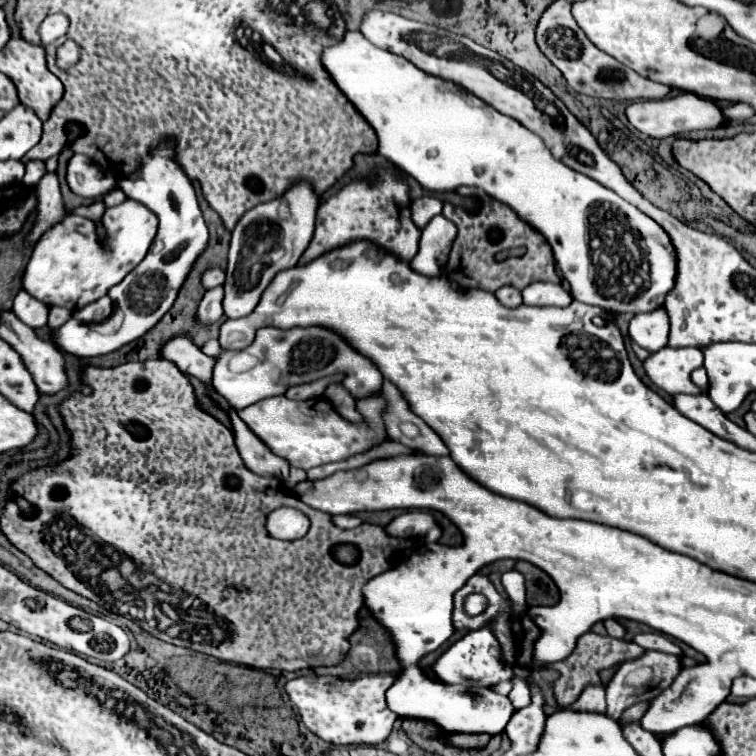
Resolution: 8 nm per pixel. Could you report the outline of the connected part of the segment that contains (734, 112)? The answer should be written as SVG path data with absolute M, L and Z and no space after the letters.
M738 103L738 105L724 105L720 107L722 115L726 119L738 119L738 121L744 121L744 119L750 119L754 115L754 111L750 107L746 107L744 103Z

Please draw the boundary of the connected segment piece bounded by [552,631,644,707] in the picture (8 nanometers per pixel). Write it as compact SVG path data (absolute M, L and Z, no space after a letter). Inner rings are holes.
M584 633L580 639L578 639L578 645L574 649L574 653L560 661L560 663L554 663L552 669L558 669L560 671L560 679L554 683L554 693L556 693L556 701L558 705L570 705L578 699L578 695L582 693L582 689L588 685L588 683L596 683L600 685L600 679L598 679L598 673L602 669L608 669L616 663L624 663L624 661L630 661L630 659L636 659L644 653L642 647L638 647L636 643L632 641L622 641L622 639L614 639L614 637L602 637L602 635L596 635L596 633Z

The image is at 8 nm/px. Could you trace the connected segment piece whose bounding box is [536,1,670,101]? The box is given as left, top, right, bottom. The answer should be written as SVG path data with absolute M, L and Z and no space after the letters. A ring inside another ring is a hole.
M554 1L542 15L536 31L536 41L542 53L562 71L568 85L590 97L600 99L616 99L616 101L634 101L634 99L660 99L670 93L670 87L662 83L654 83L632 69L624 67L622 63L614 61L610 55L596 49L584 31L578 27L576 19L572 17L572 3L568 1Z

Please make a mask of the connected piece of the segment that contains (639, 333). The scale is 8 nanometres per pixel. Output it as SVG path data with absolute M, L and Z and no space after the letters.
M658 307L650 313L638 313L630 321L630 337L646 351L660 351L668 343L670 317L666 307Z

